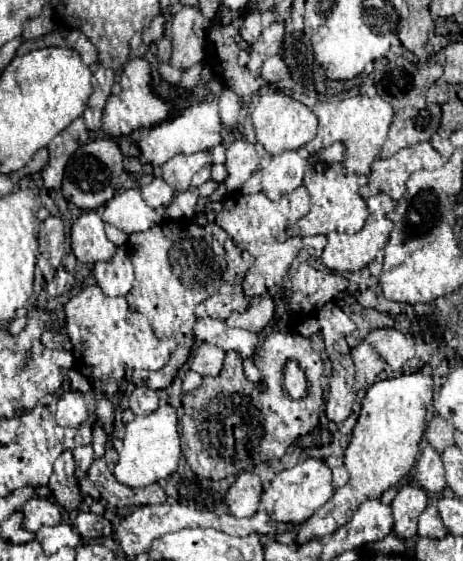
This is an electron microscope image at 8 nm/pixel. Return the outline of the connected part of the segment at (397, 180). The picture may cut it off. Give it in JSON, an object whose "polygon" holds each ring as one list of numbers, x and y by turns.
{"polygon":[[416,143,400,149,390,159,376,159,368,177,370,193,386,193,394,201,400,201,406,193,406,179,416,169,438,169,444,165,444,157,428,143]]}

